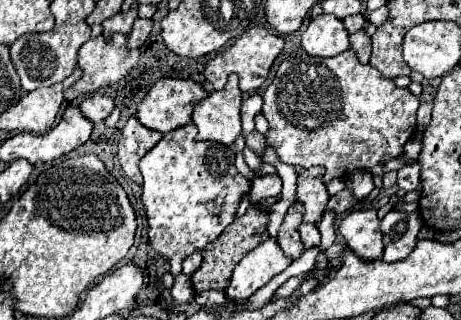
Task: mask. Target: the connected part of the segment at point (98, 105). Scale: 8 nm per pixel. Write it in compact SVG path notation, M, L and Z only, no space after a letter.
M88 95L82 103L80 103L80 109L84 113L86 119L93 123L103 121L112 113L114 109L114 99L108 97L108 95Z

